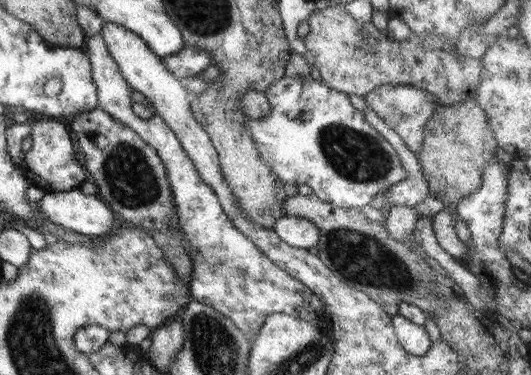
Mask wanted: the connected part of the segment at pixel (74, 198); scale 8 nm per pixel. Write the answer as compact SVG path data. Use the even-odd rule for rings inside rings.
M79 188L45 192L45 195L40 199L40 206L36 208L50 222L91 238L107 237L117 229L114 213L108 204L98 195L84 194Z

